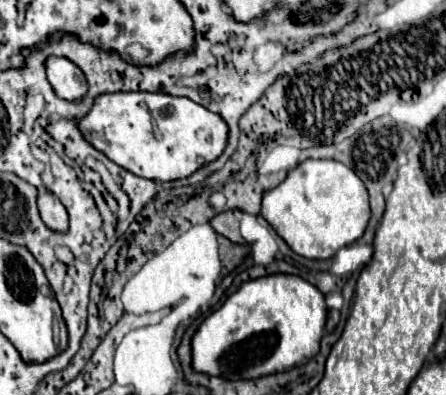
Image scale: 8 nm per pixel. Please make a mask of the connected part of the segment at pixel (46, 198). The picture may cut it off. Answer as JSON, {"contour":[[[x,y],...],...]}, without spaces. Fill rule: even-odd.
{"contour":[[[40,189],[38,193],[38,211],[42,221],[54,229],[54,231],[66,231],[68,229],[68,213],[60,199],[46,189]]]}

